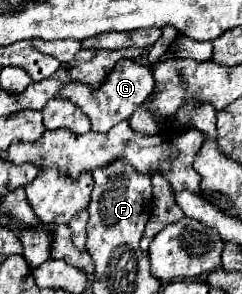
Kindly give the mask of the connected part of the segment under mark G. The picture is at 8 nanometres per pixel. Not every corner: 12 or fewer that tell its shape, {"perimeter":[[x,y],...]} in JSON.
{"perimeter":[[118,60],[100,86],[68,82],[94,132],[128,120],[152,94],[150,66]]}

